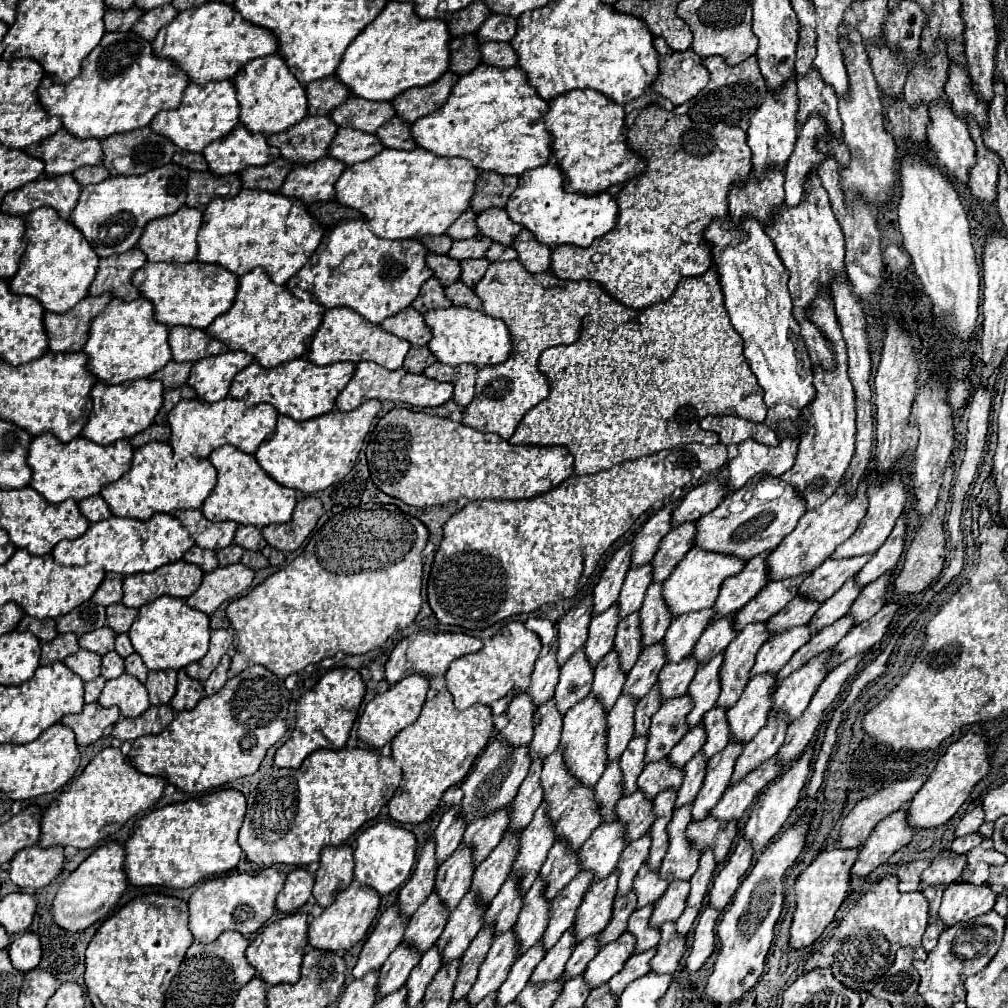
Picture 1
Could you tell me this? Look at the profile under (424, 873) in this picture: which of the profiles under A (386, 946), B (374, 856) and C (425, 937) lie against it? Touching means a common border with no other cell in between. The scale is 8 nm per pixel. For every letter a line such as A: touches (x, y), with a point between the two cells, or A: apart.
A: touches (401, 911)
B: touches (411, 869)
C: touches (422, 903)

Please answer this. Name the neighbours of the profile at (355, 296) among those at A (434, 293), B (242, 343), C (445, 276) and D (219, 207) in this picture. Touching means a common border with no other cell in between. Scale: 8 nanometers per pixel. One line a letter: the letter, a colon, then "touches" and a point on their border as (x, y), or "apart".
A: touches (419, 289)
B: touches (321, 304)
C: touches (428, 266)
D: touches (310, 254)

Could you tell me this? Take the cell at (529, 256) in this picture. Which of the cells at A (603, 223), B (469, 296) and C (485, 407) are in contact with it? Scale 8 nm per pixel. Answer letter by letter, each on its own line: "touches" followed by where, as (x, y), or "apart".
A: touches (536, 239)
B: apart
C: touches (529, 271)

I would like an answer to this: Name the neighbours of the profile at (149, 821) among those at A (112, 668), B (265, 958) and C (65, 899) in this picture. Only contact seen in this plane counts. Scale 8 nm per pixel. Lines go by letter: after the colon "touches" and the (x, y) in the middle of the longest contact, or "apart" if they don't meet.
A: apart
B: apart
C: touches (123, 865)

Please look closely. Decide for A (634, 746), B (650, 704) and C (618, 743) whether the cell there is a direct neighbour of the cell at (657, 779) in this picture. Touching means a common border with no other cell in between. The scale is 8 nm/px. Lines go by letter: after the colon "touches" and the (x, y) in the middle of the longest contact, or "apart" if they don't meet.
A: touches (638, 777)
B: apart
C: apart

